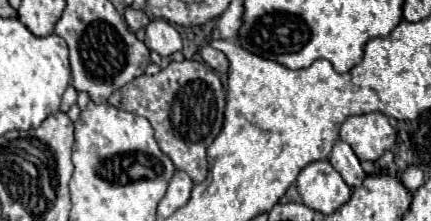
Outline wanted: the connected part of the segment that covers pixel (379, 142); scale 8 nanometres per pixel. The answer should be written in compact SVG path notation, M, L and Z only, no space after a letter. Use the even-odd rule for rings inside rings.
M383 113L347 117L341 125L341 139L355 151L359 161L377 161L397 141L395 129Z

